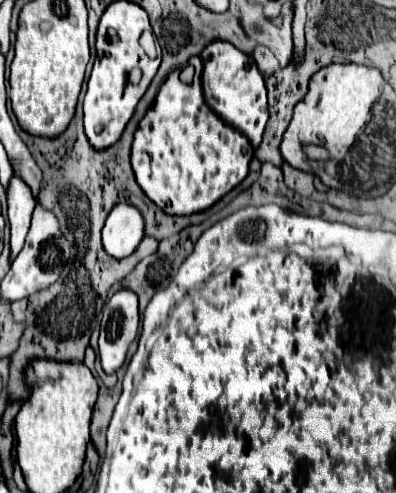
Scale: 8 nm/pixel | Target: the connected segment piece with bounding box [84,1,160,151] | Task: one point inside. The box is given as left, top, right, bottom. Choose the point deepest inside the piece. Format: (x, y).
(111, 98)

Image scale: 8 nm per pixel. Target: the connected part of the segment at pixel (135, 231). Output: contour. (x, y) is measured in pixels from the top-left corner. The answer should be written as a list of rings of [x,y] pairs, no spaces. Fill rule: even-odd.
[[[116,205],[102,229],[102,245],[106,253],[114,259],[124,259],[134,253],[144,237],[144,221],[136,207]]]

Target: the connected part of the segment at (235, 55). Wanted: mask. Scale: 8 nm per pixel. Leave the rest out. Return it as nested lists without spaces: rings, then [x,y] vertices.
[[[212,41],[200,53],[200,57],[204,63],[202,89],[208,107],[216,111],[216,115],[220,115],[228,125],[244,133],[254,147],[258,147],[264,133],[264,125],[268,121],[268,105],[266,105],[266,85],[254,59],[226,41]]]

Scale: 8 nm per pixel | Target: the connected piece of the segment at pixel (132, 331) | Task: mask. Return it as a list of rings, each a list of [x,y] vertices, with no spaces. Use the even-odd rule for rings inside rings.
[[[132,291],[114,293],[102,309],[102,329],[100,329],[100,363],[104,373],[116,373],[124,359],[128,345],[138,333],[138,299]]]

